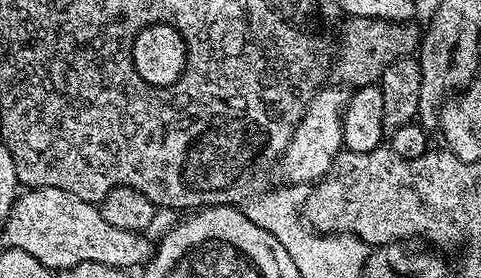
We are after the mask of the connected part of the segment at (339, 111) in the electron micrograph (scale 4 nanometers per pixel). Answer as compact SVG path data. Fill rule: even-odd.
M326 85L309 102L309 108L306 109L305 115L299 121L284 155L279 160L279 171L285 174L284 182L286 184L316 184L325 178L325 174L337 162L337 157L343 150L341 118L345 116L347 102L346 92L343 93L340 90L344 91L340 86Z

